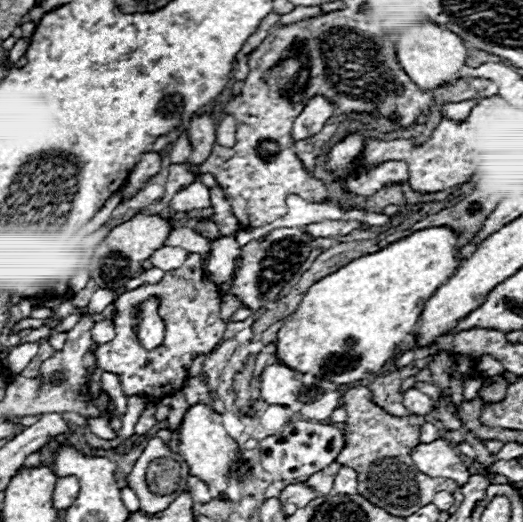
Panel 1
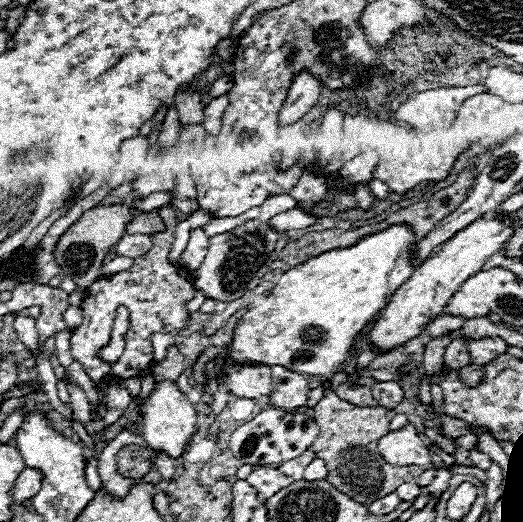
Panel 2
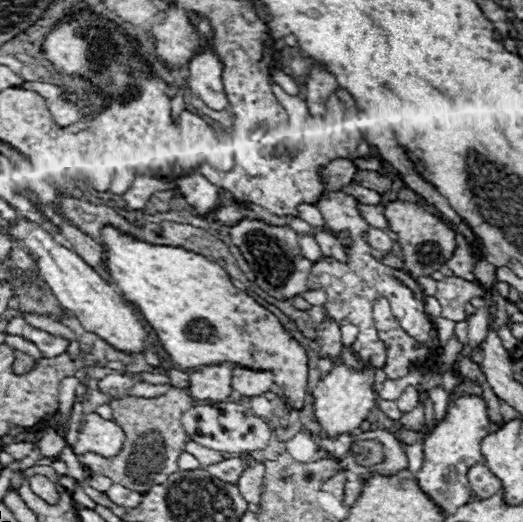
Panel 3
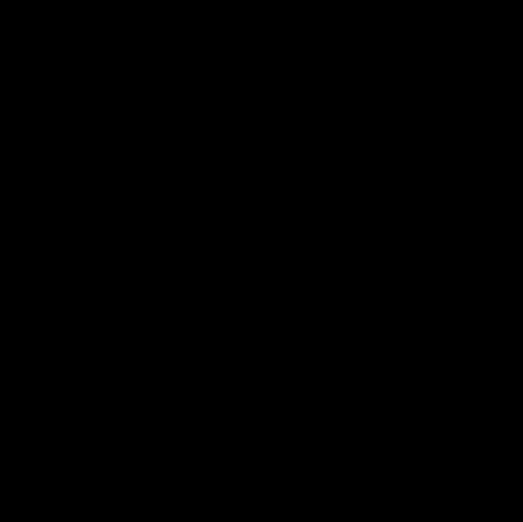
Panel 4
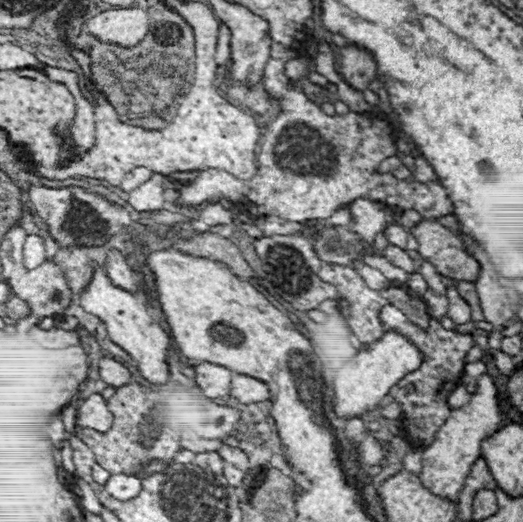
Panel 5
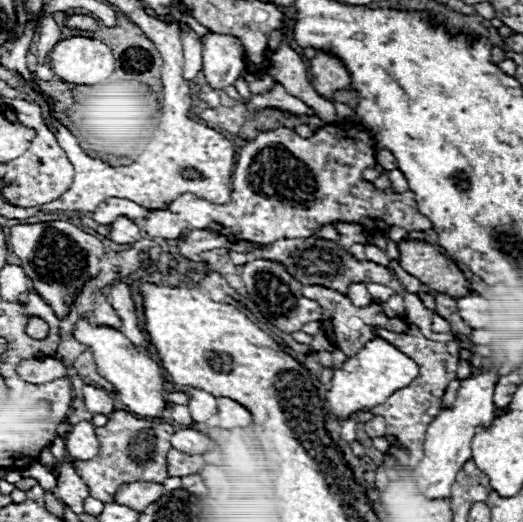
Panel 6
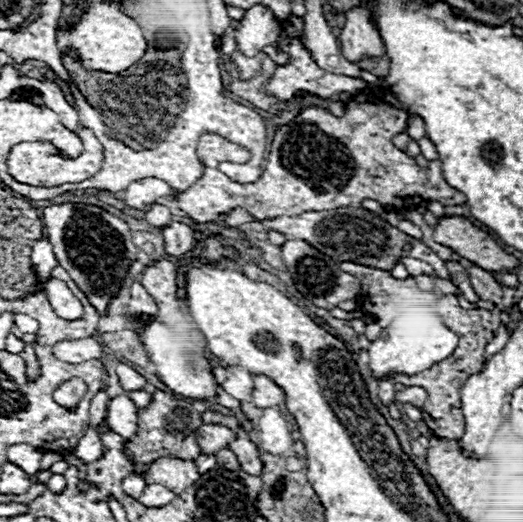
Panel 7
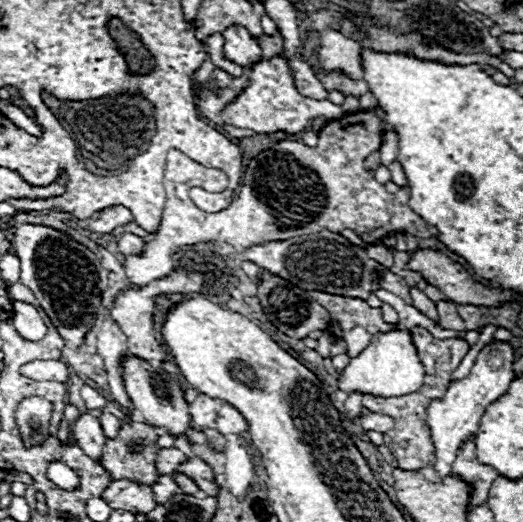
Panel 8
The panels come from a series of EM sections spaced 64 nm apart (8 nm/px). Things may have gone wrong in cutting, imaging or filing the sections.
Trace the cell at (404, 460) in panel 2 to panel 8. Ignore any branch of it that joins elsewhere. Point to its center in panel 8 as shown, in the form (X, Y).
(87, 432)

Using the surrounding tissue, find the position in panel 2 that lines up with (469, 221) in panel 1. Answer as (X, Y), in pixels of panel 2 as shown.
(441, 212)

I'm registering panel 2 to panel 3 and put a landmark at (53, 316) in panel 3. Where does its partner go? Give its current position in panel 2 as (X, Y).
(451, 324)

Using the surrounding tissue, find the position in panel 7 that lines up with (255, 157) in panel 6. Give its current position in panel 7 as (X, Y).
(285, 132)

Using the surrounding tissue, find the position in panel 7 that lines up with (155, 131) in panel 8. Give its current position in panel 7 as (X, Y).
(184, 108)

